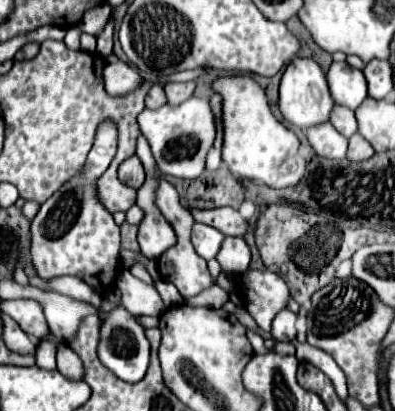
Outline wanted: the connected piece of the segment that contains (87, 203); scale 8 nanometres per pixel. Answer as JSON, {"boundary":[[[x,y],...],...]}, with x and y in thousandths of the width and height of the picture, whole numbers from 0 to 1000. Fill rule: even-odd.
{"boundary":[[[263,292],[243,319],[243,338],[223,372],[208,426],[177,436],[152,465],[142,465],[81,533],[76,620],[101,679],[127,684],[137,674],[187,669],[208,684],[228,684],[233,674],[248,674],[248,708],[278,708],[289,698],[304,650],[304,552],[253,499],[243,479],[243,436],[273,411],[278,392],[294,377],[294,358],[296,304],[284,292]]]}

